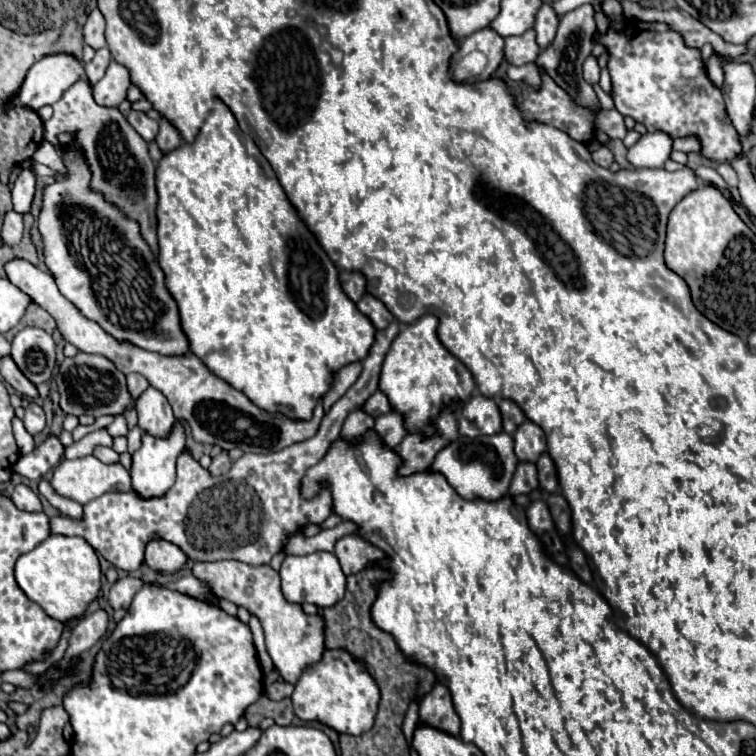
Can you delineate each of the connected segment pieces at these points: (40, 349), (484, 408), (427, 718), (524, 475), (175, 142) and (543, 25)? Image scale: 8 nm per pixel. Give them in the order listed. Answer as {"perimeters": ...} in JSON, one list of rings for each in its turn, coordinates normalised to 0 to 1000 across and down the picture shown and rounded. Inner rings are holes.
{"perimeters":[[[[30,434],[15,452],[15,474],[49,511],[67,503],[73,487],[73,452],[54,434]]],[[[636,521],[626,524],[610,537],[604,556],[607,556],[610,577],[618,577],[618,579],[628,579],[639,574],[657,574],[665,569],[663,548],[655,529]]],[[[575,905],[575,910],[560,923],[554,934],[554,952],[557,960],[573,960],[589,971],[607,974],[607,947],[599,939],[597,918],[586,905]]],[[[687,611],[684,622],[679,627],[679,638],[673,643],[673,653],[700,653],[710,646],[710,619],[705,611]]],[[[213,156],[210,159],[210,175],[205,180],[205,188],[213,196],[213,201],[224,201],[224,198],[234,196],[242,188],[242,183],[239,183],[239,177],[234,175],[234,169],[224,159]]],[[[718,3],[716,13],[710,13],[710,19],[708,19],[708,34],[705,34],[708,42],[710,42],[710,58],[716,63],[724,63],[731,56],[737,29],[739,29],[739,21],[729,11],[729,5]]]]}

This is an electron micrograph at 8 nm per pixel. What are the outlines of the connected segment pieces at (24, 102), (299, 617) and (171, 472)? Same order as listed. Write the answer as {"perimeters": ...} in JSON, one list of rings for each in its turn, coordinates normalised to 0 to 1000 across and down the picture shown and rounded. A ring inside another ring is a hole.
{"perimeters":[[[[94,71],[60,74],[38,90],[28,119],[15,130],[12,143],[38,140],[41,146],[52,146],[54,140],[70,138],[107,101],[110,90]]],[[[292,741],[292,743],[258,743],[255,762],[271,767],[287,791],[306,794],[313,802],[324,802],[332,812],[337,812],[345,820],[345,828],[351,833],[351,852],[353,862],[374,894],[377,902],[390,905],[398,889],[425,873],[425,865],[430,862],[427,852],[427,817],[414,812],[403,812],[398,802],[380,796],[372,786],[369,759],[353,749],[332,749],[316,741]]],[[[234,558],[224,579],[202,579],[200,574],[189,574],[189,590],[176,601],[173,616],[173,646],[184,659],[210,659],[231,638],[231,608],[245,593],[245,569],[242,558]]]]}

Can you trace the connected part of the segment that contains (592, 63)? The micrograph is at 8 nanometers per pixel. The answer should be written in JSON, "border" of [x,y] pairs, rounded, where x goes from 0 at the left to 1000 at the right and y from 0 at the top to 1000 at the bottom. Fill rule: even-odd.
{"border":[[[784,71],[771,82],[771,101],[779,111],[792,108],[792,85],[790,85],[790,77]]]}

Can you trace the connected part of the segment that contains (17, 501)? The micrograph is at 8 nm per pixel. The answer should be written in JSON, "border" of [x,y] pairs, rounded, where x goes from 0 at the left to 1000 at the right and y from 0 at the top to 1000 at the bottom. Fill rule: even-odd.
{"border":[[[20,643],[17,653],[15,653],[15,661],[17,667],[25,672],[25,675],[36,675],[36,677],[54,677],[54,661],[52,656],[38,646],[38,643]]]}

